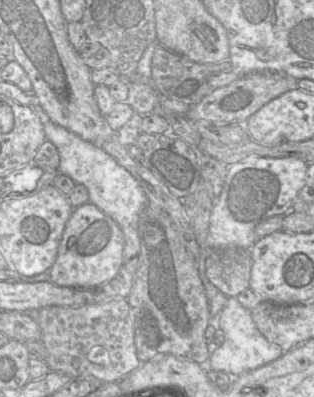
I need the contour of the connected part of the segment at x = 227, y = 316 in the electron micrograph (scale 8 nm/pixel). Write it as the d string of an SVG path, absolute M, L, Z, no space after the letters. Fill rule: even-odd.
M229 297L227 299L227 302L224 306L224 308L222 309L222 311L220 312L219 314L219 327L220 329L223 331L224 333L224 342L223 344L217 348L215 351L213 351L211 354L210 354L210 357L207 361L207 364L206 365L201 365L201 366L206 366L208 369L212 369L212 370L215 370L215 371L223 371L223 372L226 372L228 374L230 374L231 376L233 377L236 377L236 376L239 376L241 375L242 373L244 372L248 372L248 371L252 371L252 370L255 370L259 367L262 367L264 365L267 365L275 360L277 360L278 358L280 358L284 351L276 344L268 341L261 333L260 331L258 330L258 328L256 327L254 321L253 321L253 318L252 318L252 313L251 313L251 310L247 309L247 308L244 308L237 300L236 297Z

